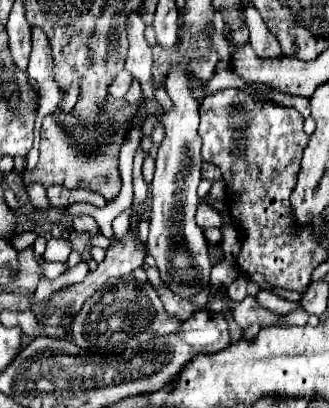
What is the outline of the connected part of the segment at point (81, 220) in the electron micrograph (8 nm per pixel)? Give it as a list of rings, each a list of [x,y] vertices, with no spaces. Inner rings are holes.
[[[76,216],[72,220],[72,224],[74,224],[76,232],[88,232],[92,236],[100,234],[100,228],[98,228],[98,224],[96,224],[96,220],[92,216]]]

